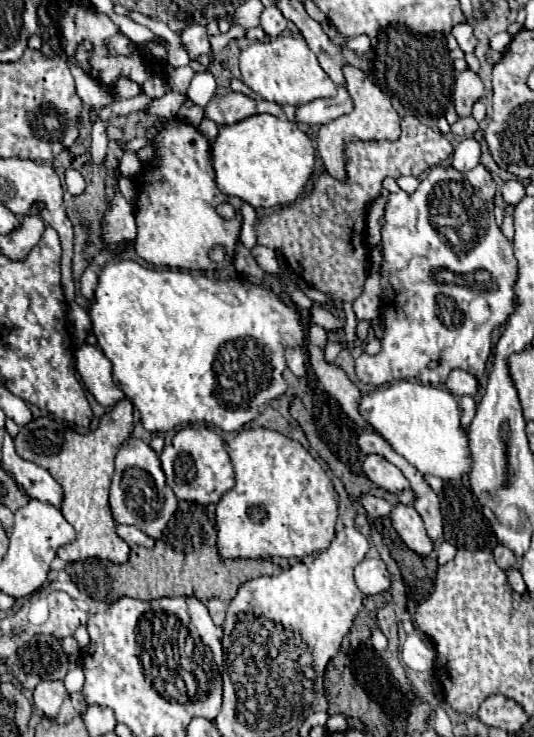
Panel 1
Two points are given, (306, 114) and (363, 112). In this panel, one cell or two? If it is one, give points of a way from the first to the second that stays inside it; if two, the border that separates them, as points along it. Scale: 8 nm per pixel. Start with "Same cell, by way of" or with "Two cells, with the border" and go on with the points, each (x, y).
Two cells, with the border (317, 129), (323, 124), (332, 122), (353, 111), (354, 102), (345, 86)

